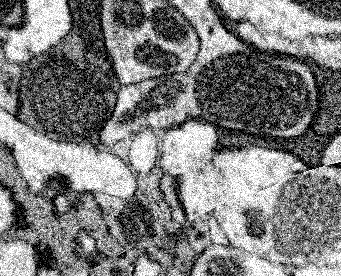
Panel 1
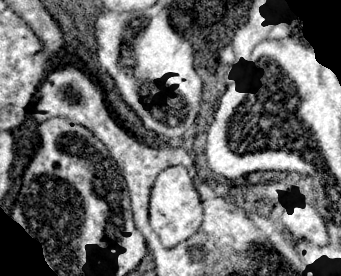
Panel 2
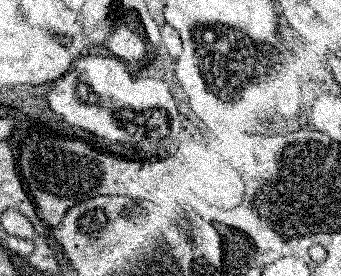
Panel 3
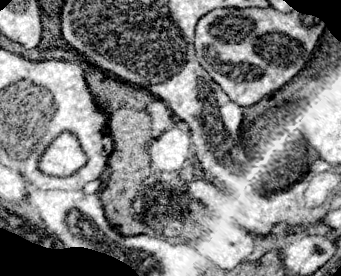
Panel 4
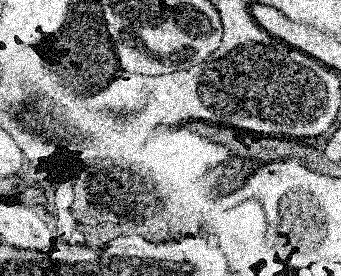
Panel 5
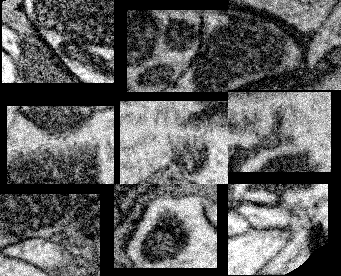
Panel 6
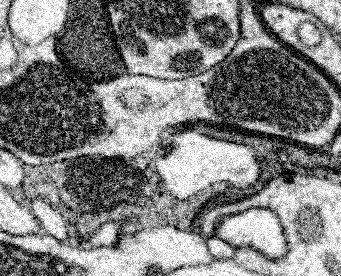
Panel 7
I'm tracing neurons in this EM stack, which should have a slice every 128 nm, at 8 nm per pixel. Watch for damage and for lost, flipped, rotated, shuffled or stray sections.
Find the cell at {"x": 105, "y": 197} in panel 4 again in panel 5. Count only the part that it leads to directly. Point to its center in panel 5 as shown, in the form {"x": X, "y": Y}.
{"x": 182, "y": 216}

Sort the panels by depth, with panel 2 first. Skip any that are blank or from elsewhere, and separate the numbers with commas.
2, 3, 6, 7, 5, 4, 1

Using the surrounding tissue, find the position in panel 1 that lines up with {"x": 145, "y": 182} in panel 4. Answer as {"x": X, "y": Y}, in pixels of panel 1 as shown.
{"x": 150, "y": 203}

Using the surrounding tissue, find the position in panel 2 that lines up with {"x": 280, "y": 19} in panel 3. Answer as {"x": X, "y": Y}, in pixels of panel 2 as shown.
{"x": 337, "y": 118}

